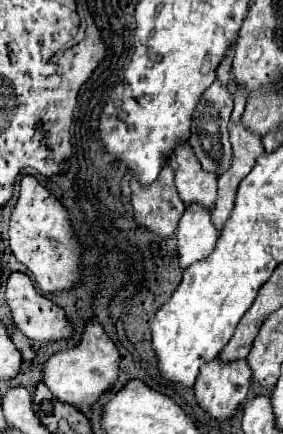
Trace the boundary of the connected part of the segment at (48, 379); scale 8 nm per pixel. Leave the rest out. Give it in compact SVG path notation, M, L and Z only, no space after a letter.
M88 319L84 321L80 343L76 347L50 355L42 363L42 375L44 375L44 383L48 385L48 389L56 399L62 399L64 403L70 403L86 411L104 391L108 391L116 383L118 361L120 361L120 353L116 345L110 341L110 337L106 335L106 331L102 329L102 325L94 319Z

